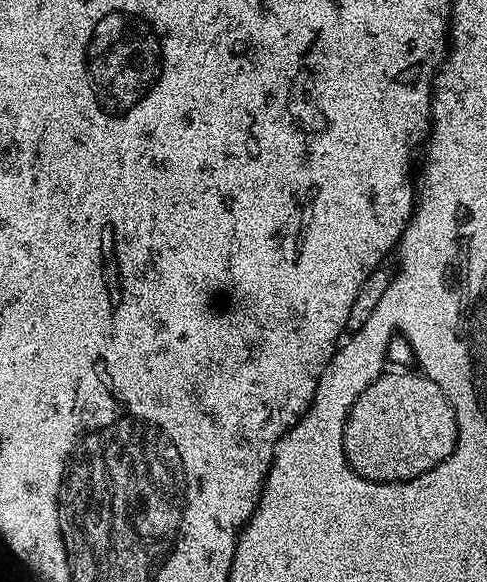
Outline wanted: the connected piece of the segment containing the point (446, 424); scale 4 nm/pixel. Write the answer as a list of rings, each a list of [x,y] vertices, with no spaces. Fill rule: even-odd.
[[[403,375],[385,377],[373,387],[363,387],[347,411],[343,411],[343,427],[339,427],[339,451],[343,451],[343,467],[371,487],[385,487],[389,479],[411,477],[439,461],[453,445],[455,423],[453,413],[435,385],[423,379]]]

